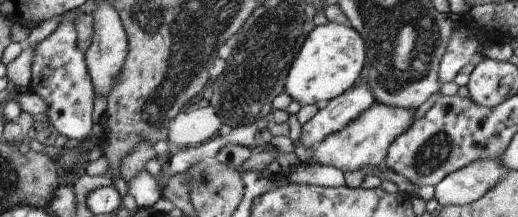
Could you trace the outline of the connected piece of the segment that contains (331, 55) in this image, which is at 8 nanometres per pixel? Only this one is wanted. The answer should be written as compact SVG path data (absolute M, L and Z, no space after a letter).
M335 23L315 27L290 62L283 92L301 107L324 104L352 88L362 72L365 58L364 42L354 28Z

